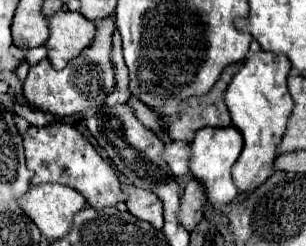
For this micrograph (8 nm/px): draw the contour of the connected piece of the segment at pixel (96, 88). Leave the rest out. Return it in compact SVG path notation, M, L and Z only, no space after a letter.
M112 18L96 22L92 46L88 46L88 50L82 50L82 54L72 58L72 62L68 62L68 66L62 70L54 70L50 64L46 64L46 58L32 66L22 88L22 94L28 100L28 104L56 118L84 114L88 108L102 106L106 96L110 96L114 90L114 64L110 60L114 30L116 26Z

